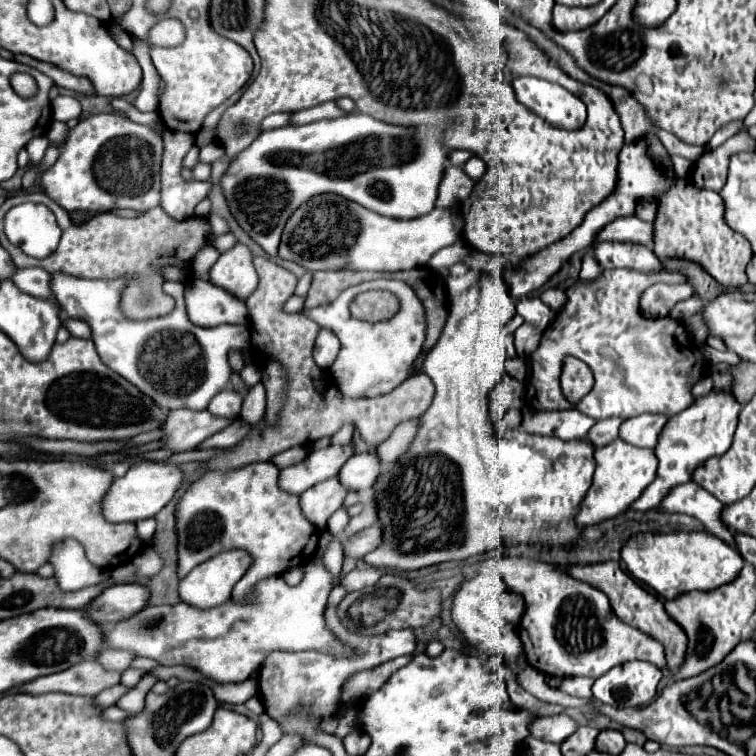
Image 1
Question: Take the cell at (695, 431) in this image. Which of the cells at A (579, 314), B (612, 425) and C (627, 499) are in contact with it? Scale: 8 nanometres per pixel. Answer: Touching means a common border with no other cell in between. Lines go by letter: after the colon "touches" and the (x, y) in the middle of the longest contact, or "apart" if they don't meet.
A: touches (683, 410)
B: apart
C: touches (652, 480)

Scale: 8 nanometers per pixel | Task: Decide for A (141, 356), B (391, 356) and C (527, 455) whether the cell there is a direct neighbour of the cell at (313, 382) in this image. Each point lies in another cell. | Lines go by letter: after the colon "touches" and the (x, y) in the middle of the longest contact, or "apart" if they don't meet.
A: touches (249, 335)
B: touches (363, 397)
C: touches (434, 390)

